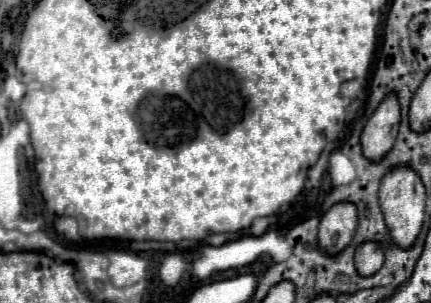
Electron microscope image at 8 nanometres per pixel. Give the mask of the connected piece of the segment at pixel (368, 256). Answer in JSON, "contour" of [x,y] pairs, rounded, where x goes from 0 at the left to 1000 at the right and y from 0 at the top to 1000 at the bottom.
{"contour":[[[845,799],[826,818],[826,851],[821,851],[826,891],[835,911],[863,911],[872,904],[886,871],[891,871],[891,832],[877,799]]]}

